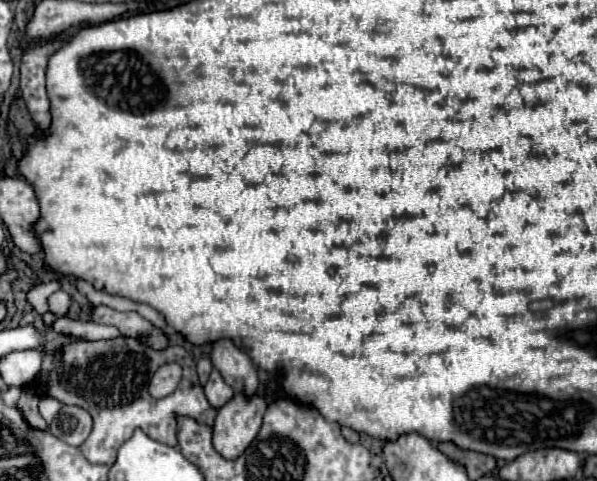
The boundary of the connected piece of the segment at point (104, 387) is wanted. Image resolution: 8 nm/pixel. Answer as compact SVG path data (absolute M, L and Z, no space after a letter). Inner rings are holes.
M116 337L102 341L72 341L62 345L60 363L48 371L38 373L36 395L52 397L62 405L76 405L88 411L94 419L94 427L90 437L80 445L80 451L90 463L112 465L118 453L118 447L132 435L134 429L146 431L152 439L166 443L170 447L178 447L176 441L176 415L186 415L196 419L198 423L212 425L216 411L210 407L204 389L198 383L196 361L184 347L168 347L166 351L154 351L138 339ZM176 361L182 365L182 381L178 389L164 397L152 399L148 393L148 383L158 367L164 363Z

